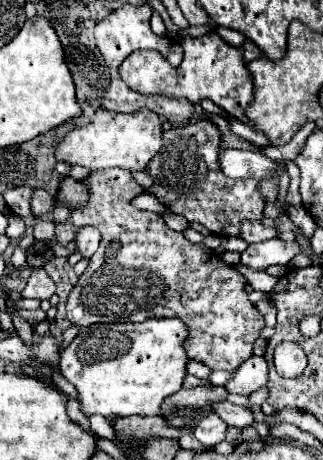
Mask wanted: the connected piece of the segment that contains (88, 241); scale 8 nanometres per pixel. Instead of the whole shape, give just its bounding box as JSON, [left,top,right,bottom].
[76,226,100,258]

